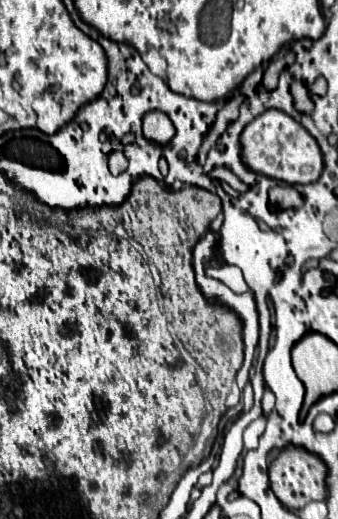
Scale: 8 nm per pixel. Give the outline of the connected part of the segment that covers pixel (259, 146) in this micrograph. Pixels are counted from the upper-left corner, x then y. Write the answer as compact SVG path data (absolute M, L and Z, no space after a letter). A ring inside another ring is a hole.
M266 110L242 132L242 158L258 174L288 184L310 184L320 178L322 152L310 132L282 110Z

